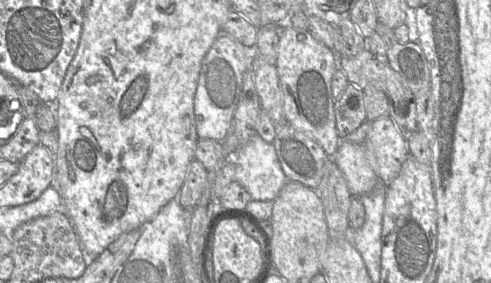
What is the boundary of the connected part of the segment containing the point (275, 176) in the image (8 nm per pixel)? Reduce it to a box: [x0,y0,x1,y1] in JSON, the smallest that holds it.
[230,133,287,201]

